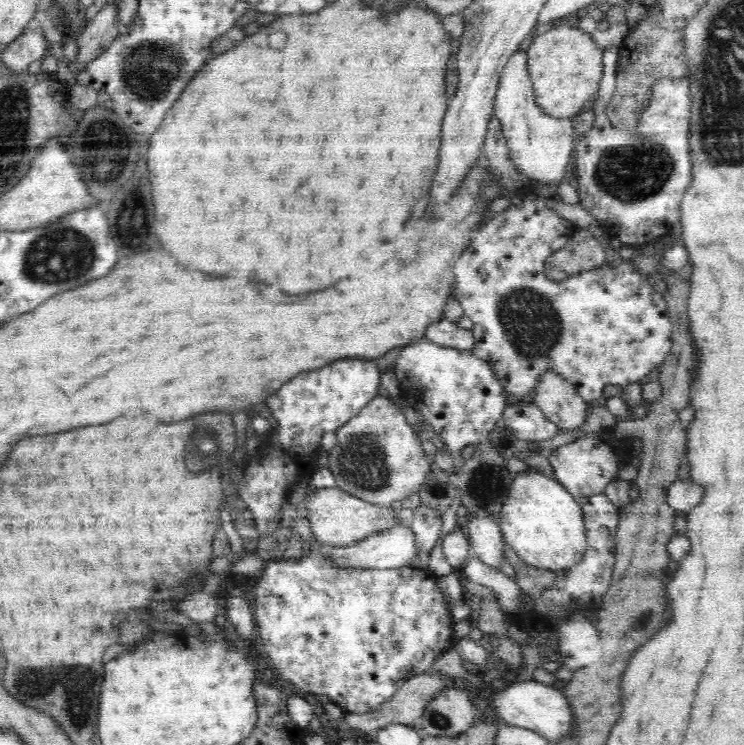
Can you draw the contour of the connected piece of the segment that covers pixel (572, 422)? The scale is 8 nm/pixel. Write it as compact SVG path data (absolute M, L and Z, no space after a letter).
M544 372L529 401L560 430L578 430L590 408L577 390L555 372Z

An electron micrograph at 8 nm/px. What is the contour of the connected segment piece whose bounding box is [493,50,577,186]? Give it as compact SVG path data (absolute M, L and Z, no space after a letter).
M516 51L505 64L494 101L493 115L501 124L506 138L509 157L522 174L537 182L556 186L565 179L564 173L571 162L577 133L573 119L558 119L544 113L535 104L533 82L528 74L526 51Z

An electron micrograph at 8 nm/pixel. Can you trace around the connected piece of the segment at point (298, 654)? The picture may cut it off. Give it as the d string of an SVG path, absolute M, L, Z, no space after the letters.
M307 546L303 556L292 558L292 560L275 560L265 562L262 578L256 584L256 604L253 608L253 616L256 618L256 628L260 640L264 644L264 652L270 657L273 668L278 670L280 678L288 680L294 687L300 688L304 693L326 695L334 704L343 708L345 714L366 714L370 710L376 710L385 701L394 697L400 690L403 682L410 680L414 675L428 673L434 666L436 658L454 648L454 627L455 621L445 604L444 596L440 591L438 578L429 568L416 566L415 568L401 569L376 569L376 570L354 570L351 568L339 568L326 556L324 547Z

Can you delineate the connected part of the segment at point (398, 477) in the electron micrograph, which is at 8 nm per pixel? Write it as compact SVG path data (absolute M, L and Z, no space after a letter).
M378 393L362 408L360 414L346 421L335 430L335 433L336 444L331 451L325 453L323 463L332 471L336 487L356 498L361 498L364 502L389 506L396 500L410 498L419 492L420 486L424 484L426 476L432 470L428 456L422 449L419 433L412 429L398 405Z

